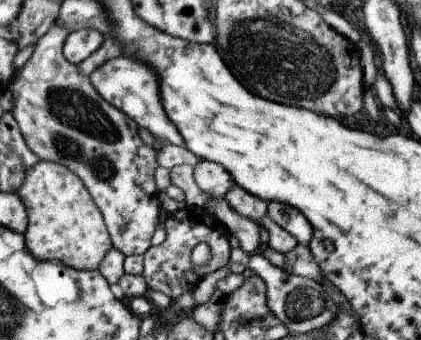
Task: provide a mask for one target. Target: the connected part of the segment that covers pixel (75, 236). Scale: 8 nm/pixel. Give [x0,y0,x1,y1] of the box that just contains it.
[16,160,113,270]

